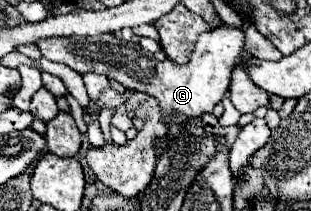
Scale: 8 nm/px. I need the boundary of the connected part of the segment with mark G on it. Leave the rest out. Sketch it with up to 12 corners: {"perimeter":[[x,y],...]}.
{"perimeter":[[204,32],[192,60],[158,62],[112,34],[40,40],[44,58],[158,100],[164,124],[210,114],[244,32]]}

